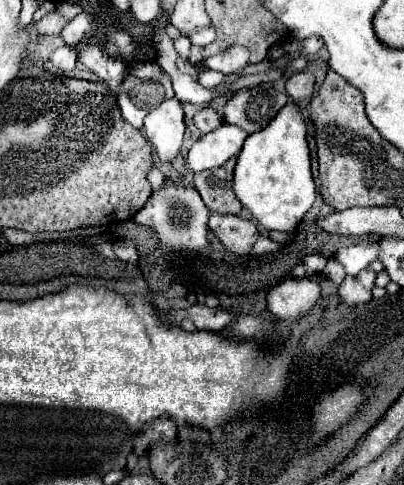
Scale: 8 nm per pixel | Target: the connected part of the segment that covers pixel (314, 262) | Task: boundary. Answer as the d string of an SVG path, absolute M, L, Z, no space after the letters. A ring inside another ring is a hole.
M319 254L308 255L304 261L309 276L321 273L327 264L327 259Z

